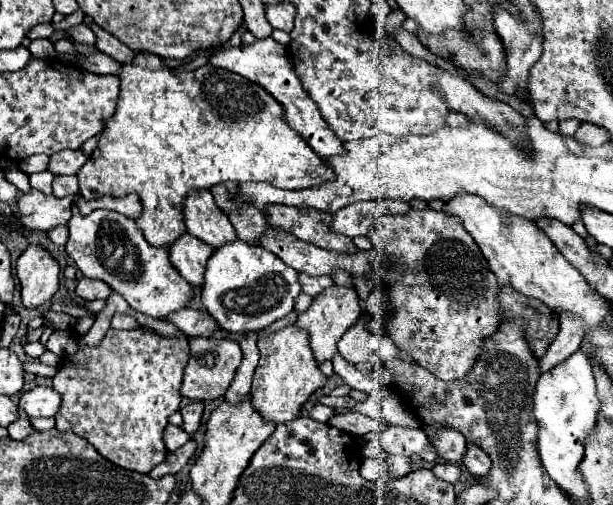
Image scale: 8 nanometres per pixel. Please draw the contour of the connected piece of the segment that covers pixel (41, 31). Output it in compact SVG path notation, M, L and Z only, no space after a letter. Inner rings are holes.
M44 23L40 25L36 25L33 27L26 35L31 40L39 39L39 38L49 38L53 32L54 28L52 23Z

